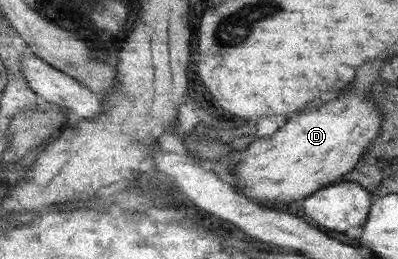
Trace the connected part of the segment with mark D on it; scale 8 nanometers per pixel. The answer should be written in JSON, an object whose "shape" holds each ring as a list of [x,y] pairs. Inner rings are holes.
{"shape":[[[345,96],[333,102],[327,102],[311,112],[305,110],[303,114],[293,116],[277,134],[273,136],[257,137],[245,151],[243,158],[237,163],[234,170],[236,188],[245,196],[265,204],[269,202],[295,202],[315,194],[318,190],[325,189],[342,180],[344,174],[351,172],[354,166],[360,164],[361,157],[365,154],[373,140],[381,130],[381,112],[367,96]]]}

